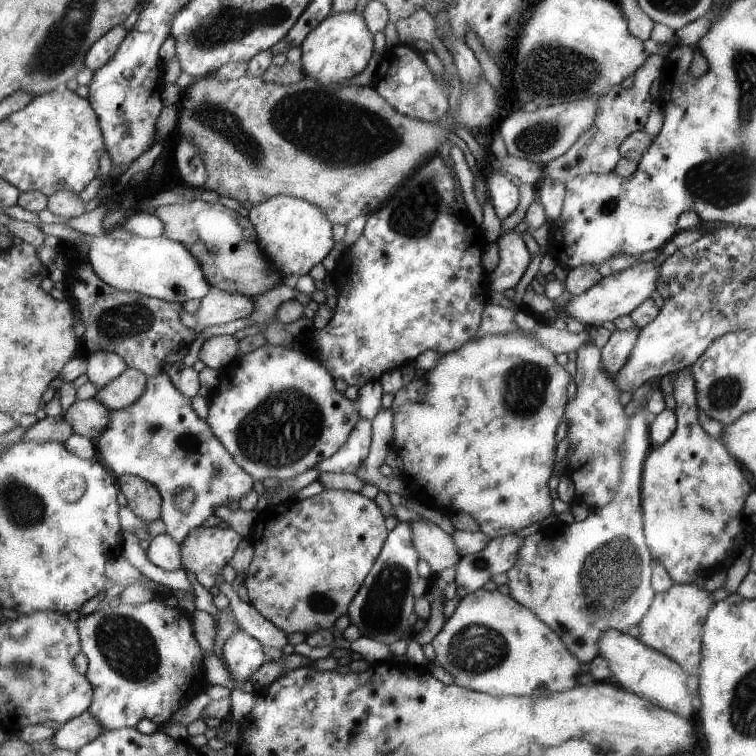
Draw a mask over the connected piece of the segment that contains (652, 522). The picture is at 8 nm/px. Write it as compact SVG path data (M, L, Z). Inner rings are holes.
M686 366L677 372L672 372L672 394L674 399L676 399L676 415L677 415L677 428L674 430L674 434L662 444L662 446L655 447L650 455L646 458L645 472L642 476L642 505L644 512L644 530L645 538L649 544L650 553L653 554L653 558L656 558L666 570L668 570L668 575L671 577L674 583L679 584L690 584L694 582L696 578L708 578L714 574L714 564L716 564L716 570L724 570L726 566L726 554L728 550L736 546L736 538L744 534L744 524L746 524L746 516L742 514L742 506L744 506L744 500L746 496L750 494L750 482L746 480L746 476L742 474L742 468L738 466L738 461L728 450L726 446L720 442L716 437L710 436L709 433L705 432L705 428L702 428L701 422L698 420L698 410L700 409L697 403L697 388L696 382L694 381L694 374L692 371L693 366Z

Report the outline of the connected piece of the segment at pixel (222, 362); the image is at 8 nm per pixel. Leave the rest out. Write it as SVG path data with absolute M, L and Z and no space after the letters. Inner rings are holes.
M231 334L212 336L202 344L198 358L209 368L226 374L239 357L238 342Z

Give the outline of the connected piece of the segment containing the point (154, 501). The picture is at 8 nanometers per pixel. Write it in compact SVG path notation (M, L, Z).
M124 474L116 478L119 491L126 496L128 505L136 516L146 522L161 519L161 509L164 503L156 486L140 476Z

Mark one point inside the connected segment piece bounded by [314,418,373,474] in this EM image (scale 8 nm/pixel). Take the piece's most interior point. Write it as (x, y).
(347, 460)

